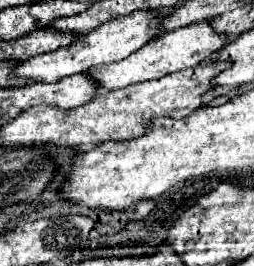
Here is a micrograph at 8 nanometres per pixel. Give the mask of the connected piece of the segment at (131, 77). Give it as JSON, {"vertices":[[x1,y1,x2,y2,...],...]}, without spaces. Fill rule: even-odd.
{"vertices":[[204,19,204,21,192,23,190,27,168,31,160,39,154,39,146,47,134,51,130,57,126,57,118,63,110,63,106,67,96,67,94,71,90,71,90,75,98,75,98,79,102,79,102,91,122,89,122,87,128,87,128,85,134,85,134,83,162,79,164,75,170,75,174,71,188,69,188,67,206,63,210,59,216,59,216,55,228,43,230,43,230,37,216,33,214,27,210,25,210,19]]}

